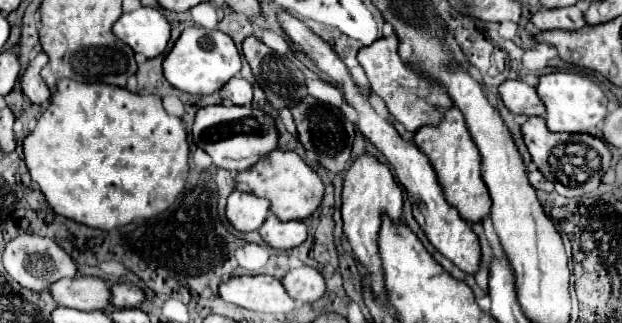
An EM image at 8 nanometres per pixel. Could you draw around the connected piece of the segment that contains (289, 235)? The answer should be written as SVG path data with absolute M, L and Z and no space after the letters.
M269 214L263 228L259 228L263 240L273 248L297 248L307 240L307 226L303 222L281 222L275 214Z

